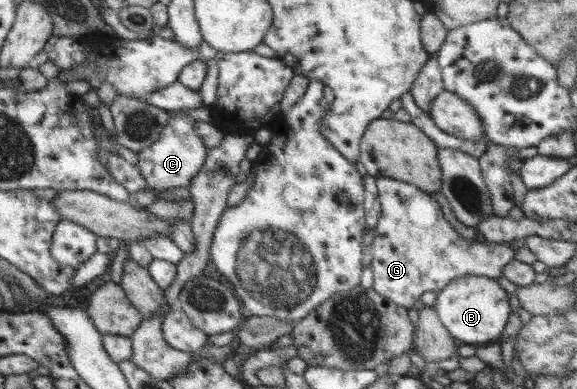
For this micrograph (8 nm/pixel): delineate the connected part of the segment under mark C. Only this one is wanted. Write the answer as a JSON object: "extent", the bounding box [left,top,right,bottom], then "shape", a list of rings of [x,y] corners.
{"extent":[138,110,208,193],"shape":[[[183,110],[169,111],[169,123],[159,132],[156,142],[146,151],[138,153],[140,172],[147,187],[158,193],[169,188],[190,188],[192,178],[200,172],[204,164],[208,148],[199,139],[195,131],[195,119],[190,118]]]}

